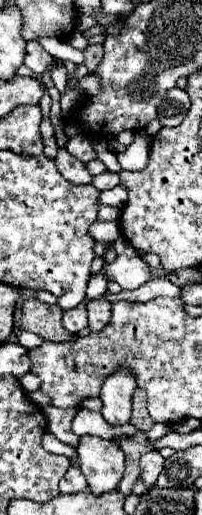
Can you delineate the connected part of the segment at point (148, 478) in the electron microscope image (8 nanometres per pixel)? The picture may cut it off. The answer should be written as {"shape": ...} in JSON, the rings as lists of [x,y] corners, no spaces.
{"shape":[[[150,450],[140,458],[140,470],[142,470],[142,480],[146,484],[146,488],[152,488],[156,478],[160,476],[164,466],[164,458],[160,456],[158,450]]]}

